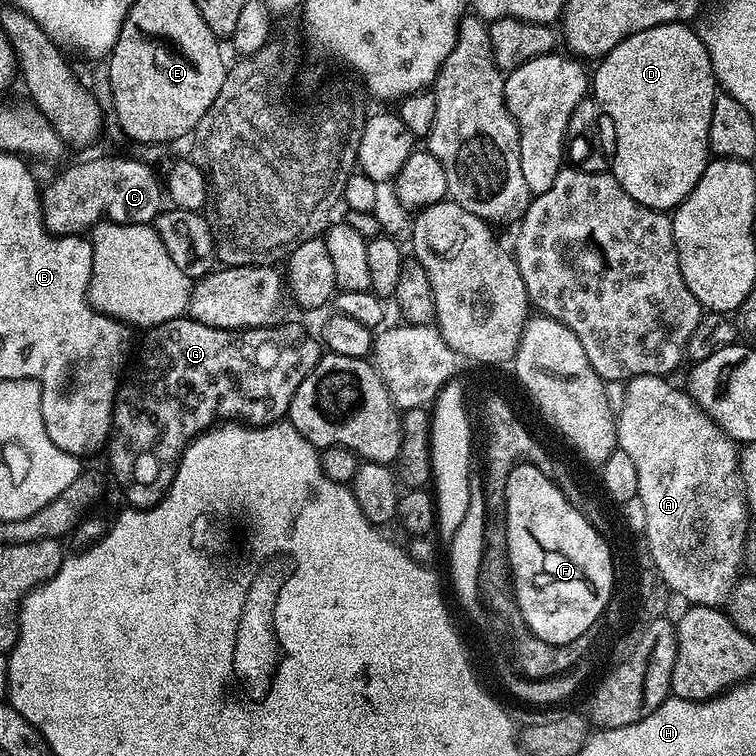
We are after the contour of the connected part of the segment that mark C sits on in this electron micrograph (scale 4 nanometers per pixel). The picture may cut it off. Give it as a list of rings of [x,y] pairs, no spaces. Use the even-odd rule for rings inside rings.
[[[104,156],[101,160],[88,160],[85,164],[76,164],[64,173],[53,175],[47,181],[42,192],[44,206],[44,224],[55,236],[74,236],[95,229],[103,220],[112,220],[116,224],[151,225],[160,215],[166,204],[166,192],[162,180],[148,164],[140,160],[131,160],[128,156]]]

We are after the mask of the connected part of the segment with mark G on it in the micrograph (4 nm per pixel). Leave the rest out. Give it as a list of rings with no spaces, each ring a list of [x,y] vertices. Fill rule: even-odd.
[[[181,318],[178,320],[167,320],[164,324],[158,324],[147,333],[144,340],[144,353],[140,356],[140,361],[136,364],[136,369],[132,372],[132,377],[125,379],[119,390],[116,392],[116,405],[112,411],[112,435],[108,437],[106,453],[108,452],[108,464],[112,467],[112,476],[120,483],[120,488],[124,491],[127,503],[133,508],[153,508],[157,502],[168,492],[168,487],[172,485],[172,479],[176,473],[176,463],[184,453],[184,447],[197,436],[208,431],[209,428],[219,425],[221,422],[239,422],[249,426],[259,426],[262,424],[274,424],[278,420],[283,420],[288,415],[288,407],[294,398],[294,390],[302,386],[302,378],[314,370],[314,366],[320,361],[322,355],[322,344],[315,335],[312,335],[304,328],[300,322],[285,322],[276,328],[241,328],[239,332],[226,330],[225,328],[215,328],[199,324],[197,320],[191,318]]]

